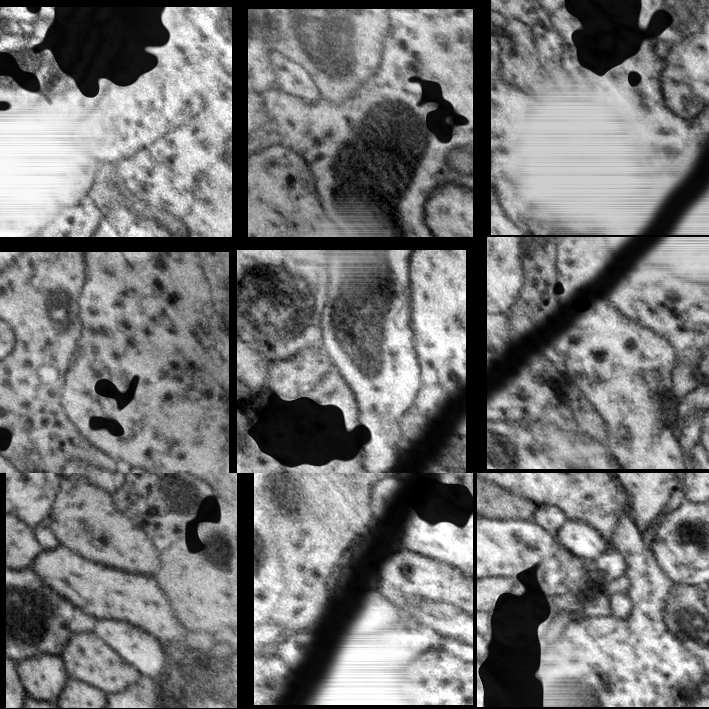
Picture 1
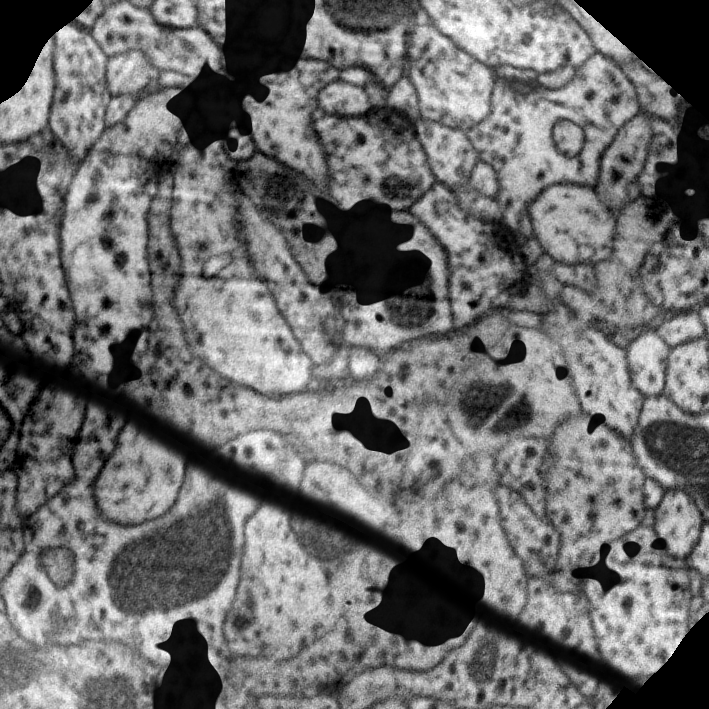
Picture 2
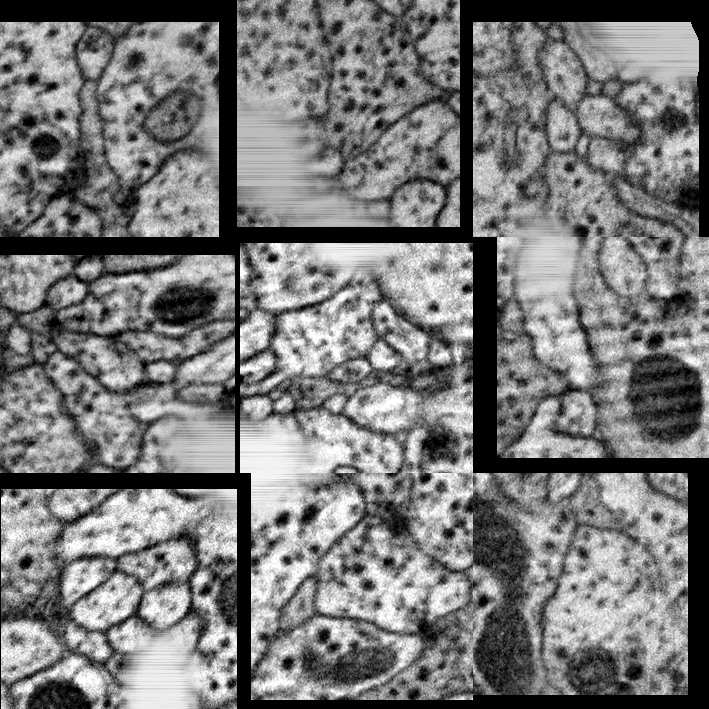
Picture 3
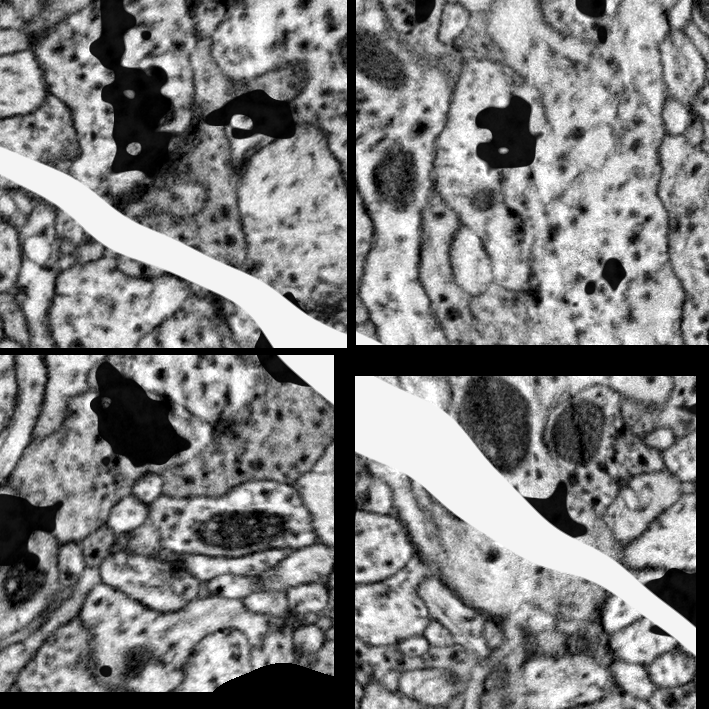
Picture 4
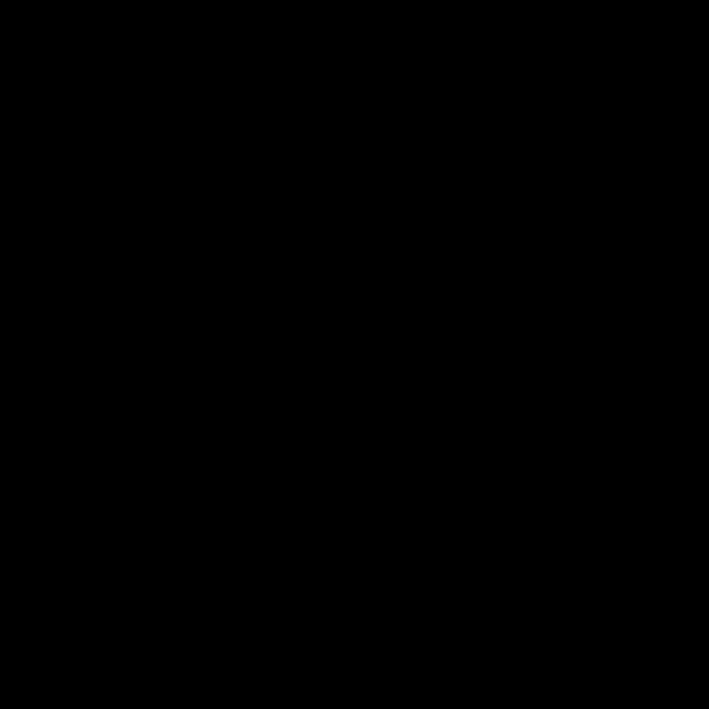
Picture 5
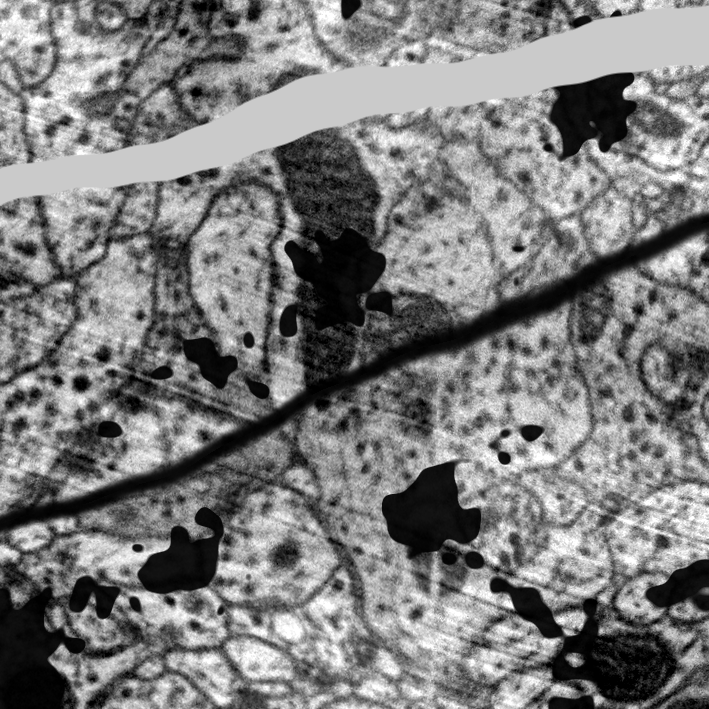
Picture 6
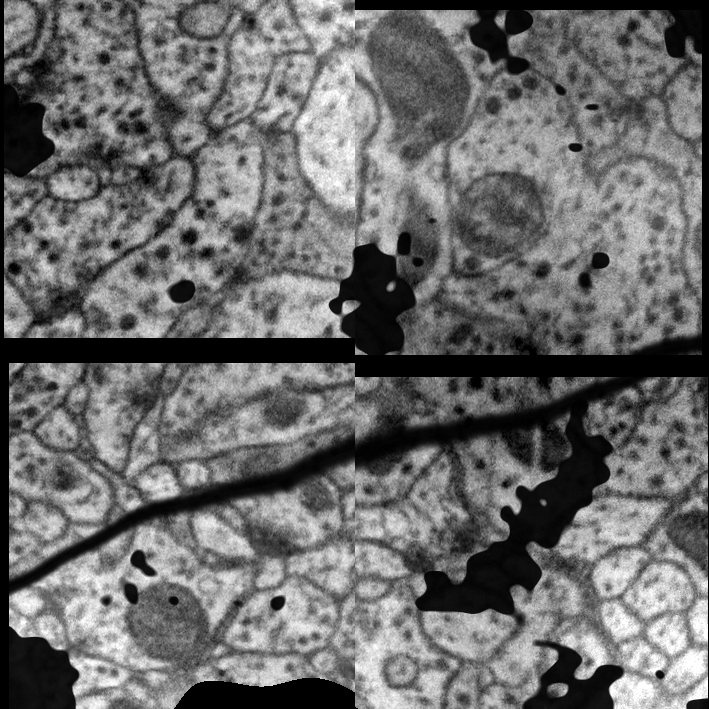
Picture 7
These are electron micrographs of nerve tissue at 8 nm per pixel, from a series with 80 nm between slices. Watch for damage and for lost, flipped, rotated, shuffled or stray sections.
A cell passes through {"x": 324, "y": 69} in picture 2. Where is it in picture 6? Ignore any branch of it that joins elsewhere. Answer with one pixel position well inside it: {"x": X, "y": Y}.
{"x": 86, "y": 555}

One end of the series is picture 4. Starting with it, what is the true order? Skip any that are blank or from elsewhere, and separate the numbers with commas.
4, 3, 1, 6, 7, 2

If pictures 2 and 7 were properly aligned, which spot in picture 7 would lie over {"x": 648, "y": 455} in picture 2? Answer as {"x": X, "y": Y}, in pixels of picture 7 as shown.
{"x": 676, "y": 510}

